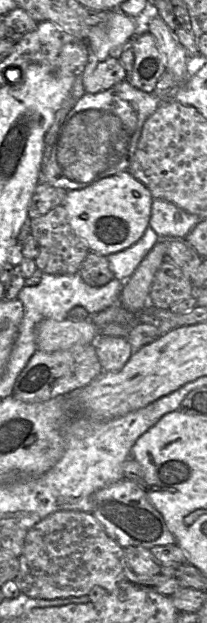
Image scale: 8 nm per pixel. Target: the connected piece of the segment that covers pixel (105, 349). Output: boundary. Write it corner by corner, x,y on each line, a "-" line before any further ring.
99,334
95,348
104,371
121,370
131,355
133,348
127,338

